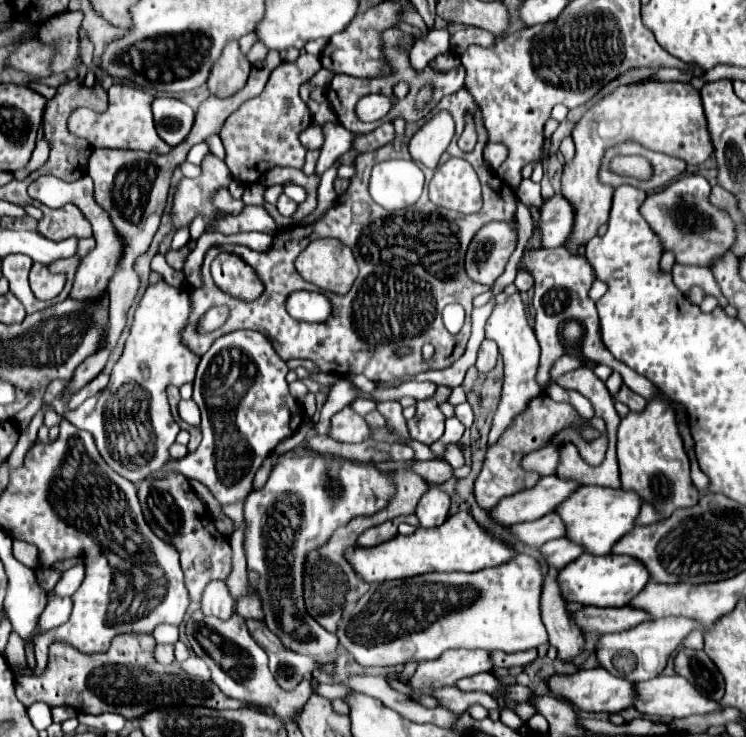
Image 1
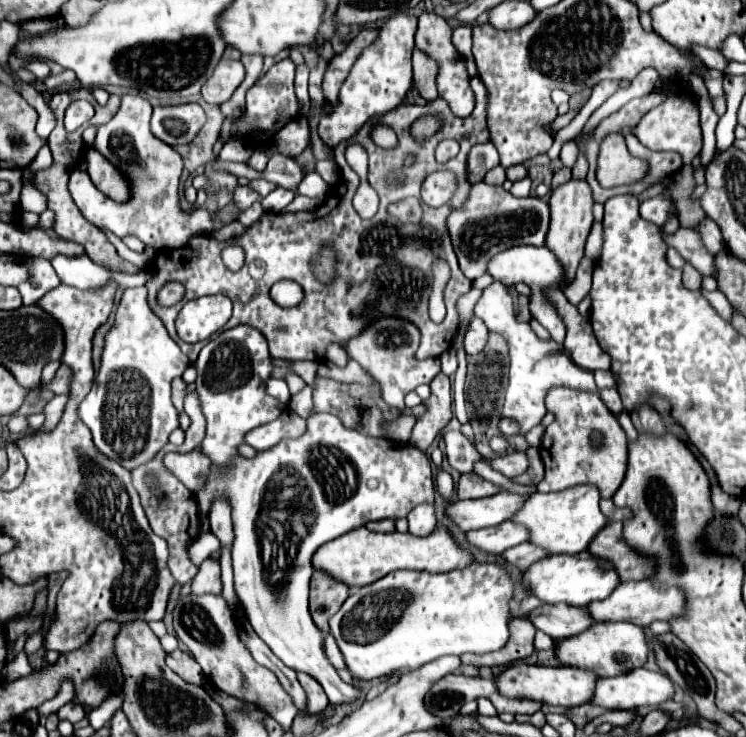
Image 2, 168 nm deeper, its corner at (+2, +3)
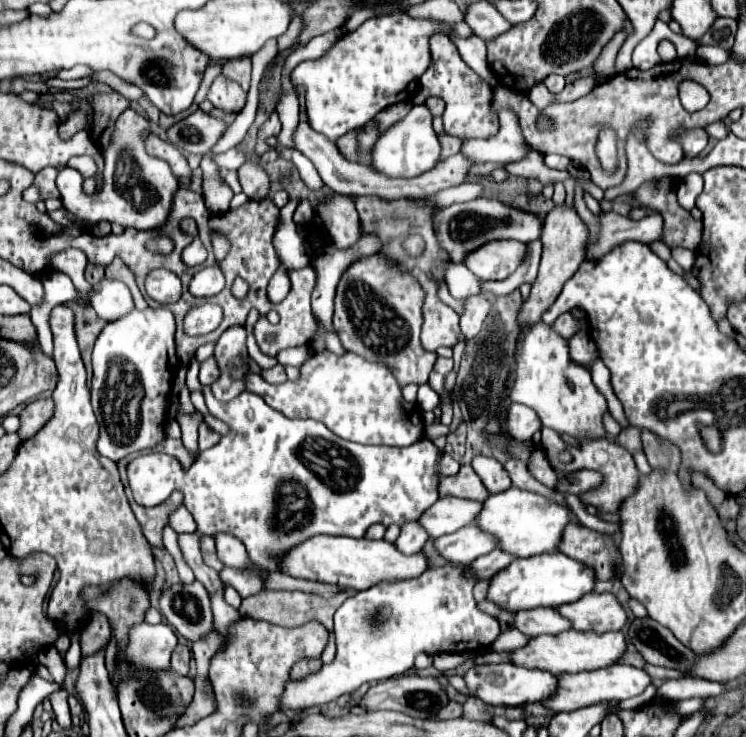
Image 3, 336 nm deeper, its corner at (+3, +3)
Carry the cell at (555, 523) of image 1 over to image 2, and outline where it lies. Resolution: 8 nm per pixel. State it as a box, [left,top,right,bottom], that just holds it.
[465,521,529,553]

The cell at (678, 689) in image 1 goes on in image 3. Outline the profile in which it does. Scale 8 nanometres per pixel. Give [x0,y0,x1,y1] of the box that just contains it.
[544,665,652,711]

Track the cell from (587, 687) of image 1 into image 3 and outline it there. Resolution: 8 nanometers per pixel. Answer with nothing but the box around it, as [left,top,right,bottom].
[466,663,558,707]

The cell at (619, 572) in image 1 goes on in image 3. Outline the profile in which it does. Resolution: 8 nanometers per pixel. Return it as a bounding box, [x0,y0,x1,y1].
[488,553,596,611]

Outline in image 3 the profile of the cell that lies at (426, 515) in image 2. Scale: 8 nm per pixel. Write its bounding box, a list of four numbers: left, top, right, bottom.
[394,521,428,553]

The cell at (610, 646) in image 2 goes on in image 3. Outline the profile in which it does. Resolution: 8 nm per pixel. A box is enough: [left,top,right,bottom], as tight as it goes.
[512,629,626,675]

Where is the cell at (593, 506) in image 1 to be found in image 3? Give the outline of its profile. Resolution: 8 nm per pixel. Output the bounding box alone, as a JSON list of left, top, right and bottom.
[476,487,572,557]

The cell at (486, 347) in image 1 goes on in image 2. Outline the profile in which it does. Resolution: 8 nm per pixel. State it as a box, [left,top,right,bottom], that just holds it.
[465,317,487,355]

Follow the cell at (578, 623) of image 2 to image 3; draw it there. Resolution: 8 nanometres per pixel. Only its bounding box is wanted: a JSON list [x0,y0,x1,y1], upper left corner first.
[516,607,572,637]

